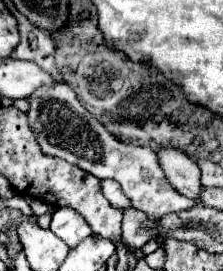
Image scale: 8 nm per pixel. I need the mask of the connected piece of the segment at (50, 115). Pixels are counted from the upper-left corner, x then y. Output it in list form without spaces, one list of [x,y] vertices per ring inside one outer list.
[[[56,82],[52,88],[38,88],[34,96],[26,98],[28,102],[28,124],[42,148],[44,154],[62,158],[70,164],[76,164],[88,174],[94,174],[96,178],[112,178],[122,186],[122,192],[130,198],[134,208],[144,210],[150,218],[158,220],[168,212],[180,212],[188,210],[196,204],[196,200],[190,200],[182,194],[178,194],[170,182],[166,180],[166,174],[162,172],[162,166],[158,164],[156,152],[150,148],[134,146],[118,142],[74,96],[74,90],[66,82]]]

